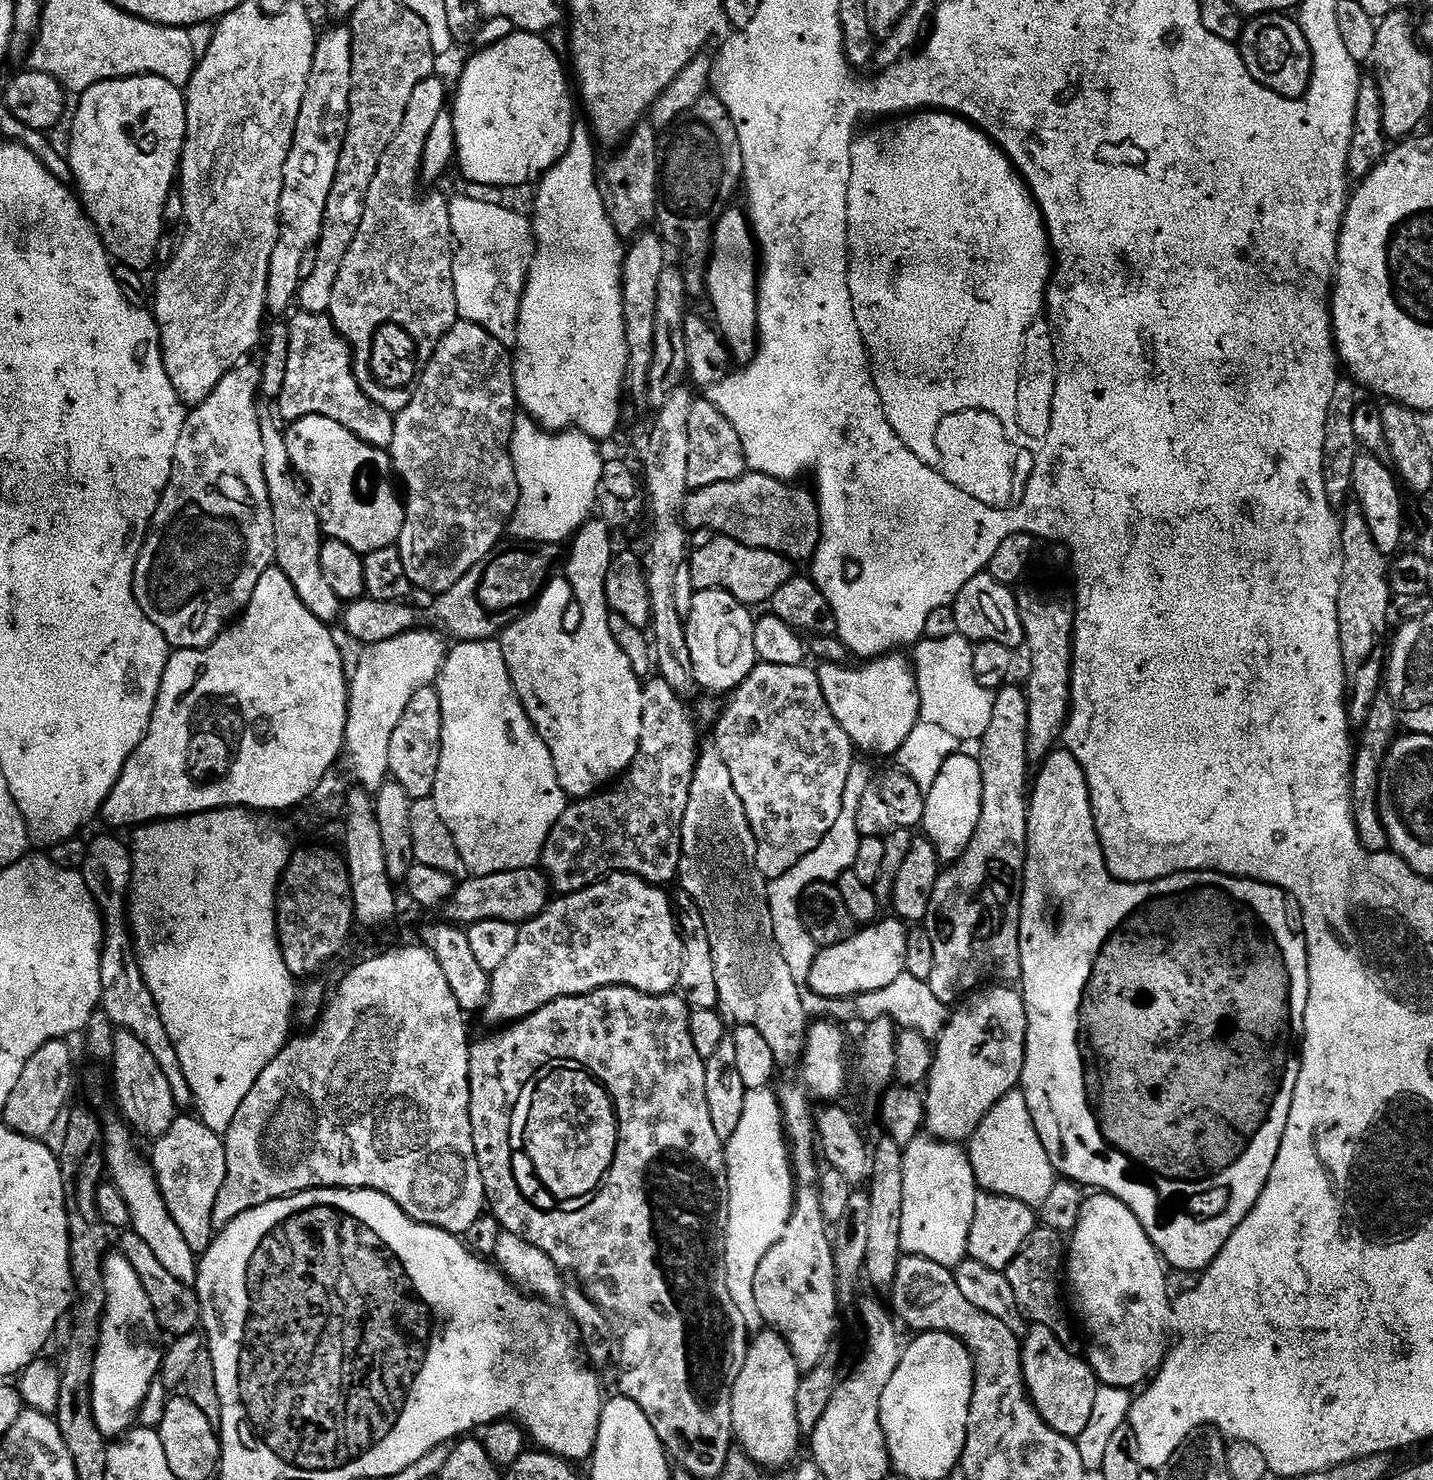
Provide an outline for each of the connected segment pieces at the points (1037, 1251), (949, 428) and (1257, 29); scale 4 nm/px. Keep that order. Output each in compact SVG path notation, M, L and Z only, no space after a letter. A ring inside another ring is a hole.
M1037 1226L1026 1238L1022 1250L1010 1262L1006 1269L1010 1289L1013 1290L1015 1307L1019 1315L1024 1315L1026 1319L1035 1324L1048 1324L1052 1319L1052 1311L1056 1308L1056 1299L1062 1292L1062 1269L1066 1264L1066 1240L1059 1231L1047 1226Z
M962 414L950 420L943 420L939 427L939 448L944 448L946 462L948 462L948 474L950 478L966 488L968 492L976 494L978 498L984 498L988 502L998 502L1000 496L990 500L992 490L990 490L990 462L992 458L1004 458L1004 454L1010 452L1008 444L1004 442L1006 432L1000 422L992 420L990 416L984 414Z
M1261 14L1249 19L1238 41L1240 57L1248 73L1265 88L1274 90L1288 100L1298 100L1312 85L1312 47L1303 27L1288 14Z

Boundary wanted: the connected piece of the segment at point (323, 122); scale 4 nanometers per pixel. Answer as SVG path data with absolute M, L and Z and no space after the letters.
M348 26L336 27L340 28L326 33L325 36L323 33L317 39L306 98L302 102L302 110L296 123L296 137L292 143L284 171L284 189L280 203L280 237L272 255L272 271L268 278L268 303L266 305L267 311L271 315L273 312L276 318L283 317L280 315L291 304L294 304L300 295L300 285L306 275L306 265L317 247L320 231L324 225L324 215L330 198L330 190L336 181L338 162L342 154L344 139L348 133L348 111L350 110L350 94L352 93L352 29Z

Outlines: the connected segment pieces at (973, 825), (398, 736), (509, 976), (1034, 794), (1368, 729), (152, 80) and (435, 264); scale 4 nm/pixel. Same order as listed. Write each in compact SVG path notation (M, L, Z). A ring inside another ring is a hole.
M955 754L949 757L941 773L931 789L926 792L924 818L927 839L931 840L941 861L955 862L968 847L978 830L978 822L982 818L982 802L984 801L984 775L980 769L980 761L975 755L962 756Z
M435 687L420 688L410 698L388 747L388 770L395 783L403 785L413 800L426 800L435 793L442 746L442 702Z
M618 872L596 884L591 884L588 888L583 888L580 892L570 892L556 898L560 900L553 899L542 914L538 914L532 920L519 925L518 946L514 946L510 958L506 958L506 962L502 962L502 966L498 966L498 970L491 973L492 989L490 990L488 1006L482 1013L483 1019L488 1019L492 1024L500 1024L499 1026L508 1026L517 1020L524 1020L527 1016L533 1016L539 1008L544 1008L550 1002L563 996L584 996L587 992L593 992L599 988L612 988L616 984L623 984L626 988L633 988L651 996L667 996L675 993L684 969L684 938L678 931L678 916L674 911L673 897L671 895L668 897L664 892L667 891L663 887L649 884L640 876L632 876L628 872Z
M1056 750L1047 757L1048 760L1040 770L1040 777L1035 777L1034 787L1030 792L1028 809L1028 862L1024 865L1024 896L1020 900L1020 979L1024 984L1022 995L1026 1006L1028 1033L1024 1047L1024 1069L1020 1075L1019 1087L1026 1098L1026 1106L1030 1106L1030 1118L1034 1118L1034 1126L1038 1130L1038 1138L1042 1138L1042 1146L1050 1158L1053 1169L1065 1181L1088 1190L1099 1190L1118 1198L1142 1222L1146 1234L1151 1238L1152 1245L1160 1253L1169 1269L1177 1268L1180 1272L1203 1273L1218 1258L1218 1254L1226 1246L1230 1234L1234 1234L1237 1226L1252 1213L1266 1182L1270 1178L1270 1170L1274 1170L1274 1158L1278 1158L1278 1150L1282 1146L1282 1134L1286 1134L1286 1118L1290 1118L1290 1106L1294 1102L1294 1086L1298 1086L1300 1073L1300 1053L1304 1039L1304 1023L1306 1022L1306 1002L1308 1001L1308 948L1304 937L1299 931L1292 929L1292 920L1288 917L1289 897L1281 888L1272 884L1263 884L1261 880L1249 880L1243 876L1226 876L1222 872L1179 872L1161 880L1151 880L1145 884L1126 884L1123 880L1115 880L1104 861L1104 851L1100 845L1100 835L1096 829L1096 815L1092 813L1092 795L1088 789L1088 779L1082 766L1072 753L1067 750ZM1044 896L1060 896L1060 904L1064 904L1064 920L1052 928L1052 920L1044 920Z
M1381 694L1376 697L1370 712L1368 723L1363 727L1364 741L1359 741L1354 752L1352 766L1352 813L1356 819L1356 829L1360 841L1371 852L1387 852L1388 830L1380 816L1380 771L1384 769L1384 758L1392 747L1393 740L1397 739L1398 713L1391 696Z
M143 75L98 82L98 86L79 93L78 100L80 105L72 120L72 141L66 148L66 157L82 207L99 230L105 248L119 263L148 270L156 260L164 236L168 198L173 195L180 155L184 153L188 129L185 93L161 76Z
M433 74L429 80L423 80L418 84L417 88L414 89L414 94L410 98L410 106L406 106L406 118L402 118L402 126L398 130L394 142L390 142L390 146L386 150L386 154L378 166L378 174L370 186L368 196L364 199L364 213L360 219L360 225L356 228L356 237L351 246L349 246L348 253L344 256L342 270L338 274L338 282L334 284L334 298L332 299L332 306L330 309L332 322L336 325L337 332L339 332L351 346L353 350L353 368L357 376L361 378L369 375L373 340L376 336L376 332L384 324L396 324L404 328L411 336L438 336L439 338L443 338L444 335L456 325L459 317L458 298L455 296L456 246L452 234L452 227L450 226L450 210L448 209L449 197L447 195L443 196L440 192L432 192L429 196L423 196L423 194L420 193L420 184L422 185L421 168L423 166L423 154L426 150L427 138L438 116L446 111L447 104L444 103L446 103L447 100L449 103L450 94L448 98L448 92L444 89L443 82L439 80L439 75Z

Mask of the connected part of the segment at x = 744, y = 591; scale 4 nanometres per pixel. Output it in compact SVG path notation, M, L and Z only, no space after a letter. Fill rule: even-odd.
M717 535L705 548L691 553L691 587L696 590L719 590L729 592L738 602L749 606L767 605L772 596L786 586L794 577L793 561L787 556L779 556L770 550L751 548L728 536Z

